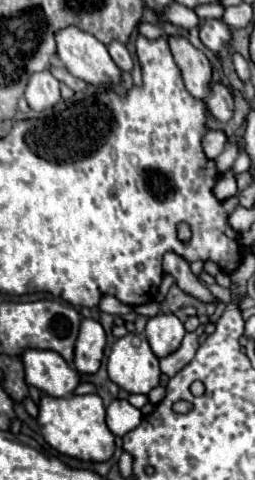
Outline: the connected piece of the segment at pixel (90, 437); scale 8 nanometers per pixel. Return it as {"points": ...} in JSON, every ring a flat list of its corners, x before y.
{"points":[[95,393,68,398,43,395,39,401,37,423,43,439,63,455,83,461,107,461,114,454,115,436,105,423,105,405]]}

